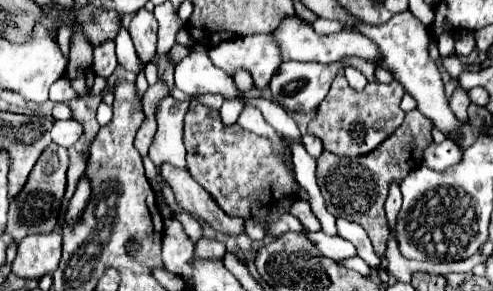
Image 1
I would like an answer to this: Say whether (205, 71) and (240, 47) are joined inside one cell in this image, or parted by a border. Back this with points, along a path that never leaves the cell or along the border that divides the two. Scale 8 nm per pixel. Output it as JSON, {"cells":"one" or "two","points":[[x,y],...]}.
{"cells":"two","points":[[208,49],[208,55],[210,56],[212,63],[216,67],[219,67],[222,71],[225,71],[230,77],[233,78]]}

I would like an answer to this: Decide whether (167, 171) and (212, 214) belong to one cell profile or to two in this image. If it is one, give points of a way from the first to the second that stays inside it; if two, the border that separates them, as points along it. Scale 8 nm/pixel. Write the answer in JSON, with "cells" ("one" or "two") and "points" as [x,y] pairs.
{"cells":"one","points":[[193,192]]}

